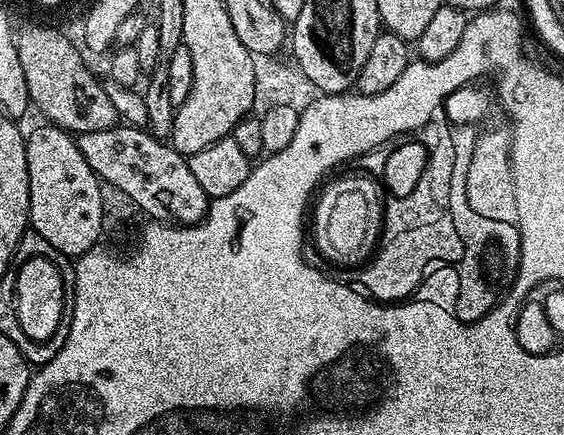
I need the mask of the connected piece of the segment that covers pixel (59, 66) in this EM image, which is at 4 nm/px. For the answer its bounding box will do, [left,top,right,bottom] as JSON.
[16,26,118,136]

